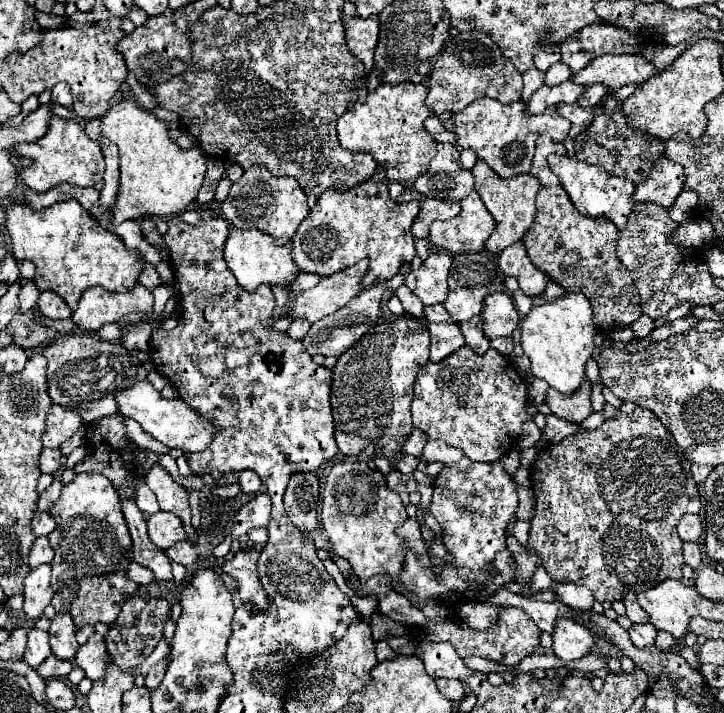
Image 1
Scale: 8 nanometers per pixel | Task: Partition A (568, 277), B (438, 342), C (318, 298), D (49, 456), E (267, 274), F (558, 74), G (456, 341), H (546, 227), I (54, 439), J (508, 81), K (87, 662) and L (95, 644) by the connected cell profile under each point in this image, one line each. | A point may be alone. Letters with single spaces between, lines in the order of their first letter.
A H
B G
C
D
E
F
I
J
K L

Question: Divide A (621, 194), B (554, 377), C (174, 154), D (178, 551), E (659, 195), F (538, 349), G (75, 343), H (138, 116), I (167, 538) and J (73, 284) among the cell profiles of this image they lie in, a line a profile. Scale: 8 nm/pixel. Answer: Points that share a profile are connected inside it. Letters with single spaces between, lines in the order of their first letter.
A
B F
C H
D
E
G
I
J

